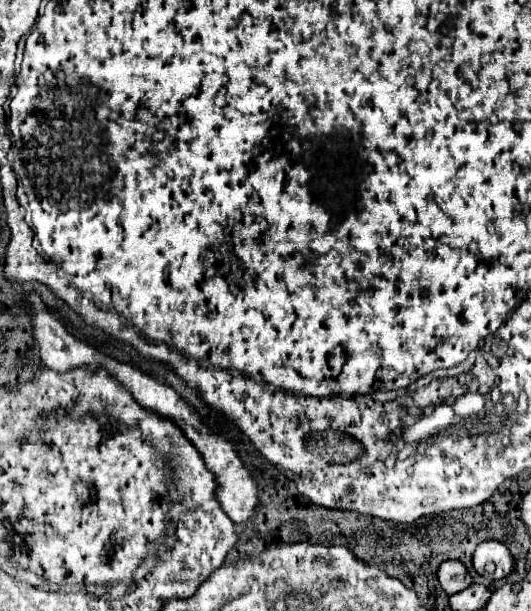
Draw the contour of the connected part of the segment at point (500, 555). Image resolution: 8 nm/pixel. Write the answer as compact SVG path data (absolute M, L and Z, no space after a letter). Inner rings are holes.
M484 541L476 547L472 555L472 565L482 577L486 577L488 581L496 581L506 577L514 569L514 559L502 543Z

